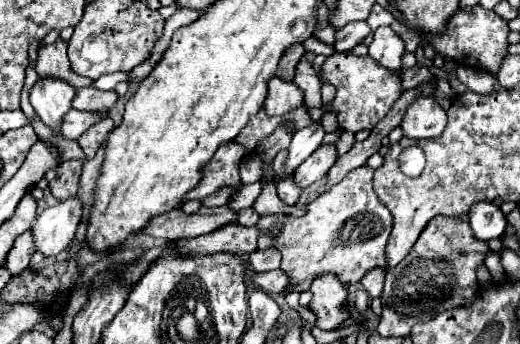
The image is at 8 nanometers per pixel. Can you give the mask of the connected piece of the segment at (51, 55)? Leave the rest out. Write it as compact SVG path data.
M60 38L54 44L38 48L36 72L40 78L60 78L74 88L86 88L94 84L94 80L72 72L68 56L66 56L66 42L62 42Z

